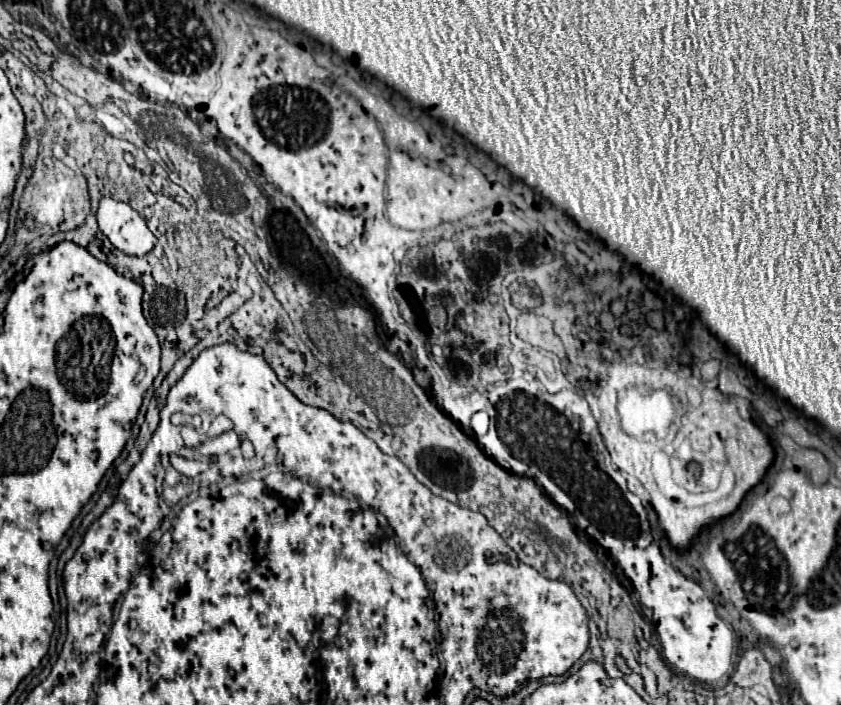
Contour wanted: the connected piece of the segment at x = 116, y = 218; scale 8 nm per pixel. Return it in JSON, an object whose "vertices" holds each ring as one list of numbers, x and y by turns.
{"vertices":[[102,197,96,221,100,231,110,239,110,243,126,255,146,255,156,245,156,237,128,203,116,201,112,197]]}

